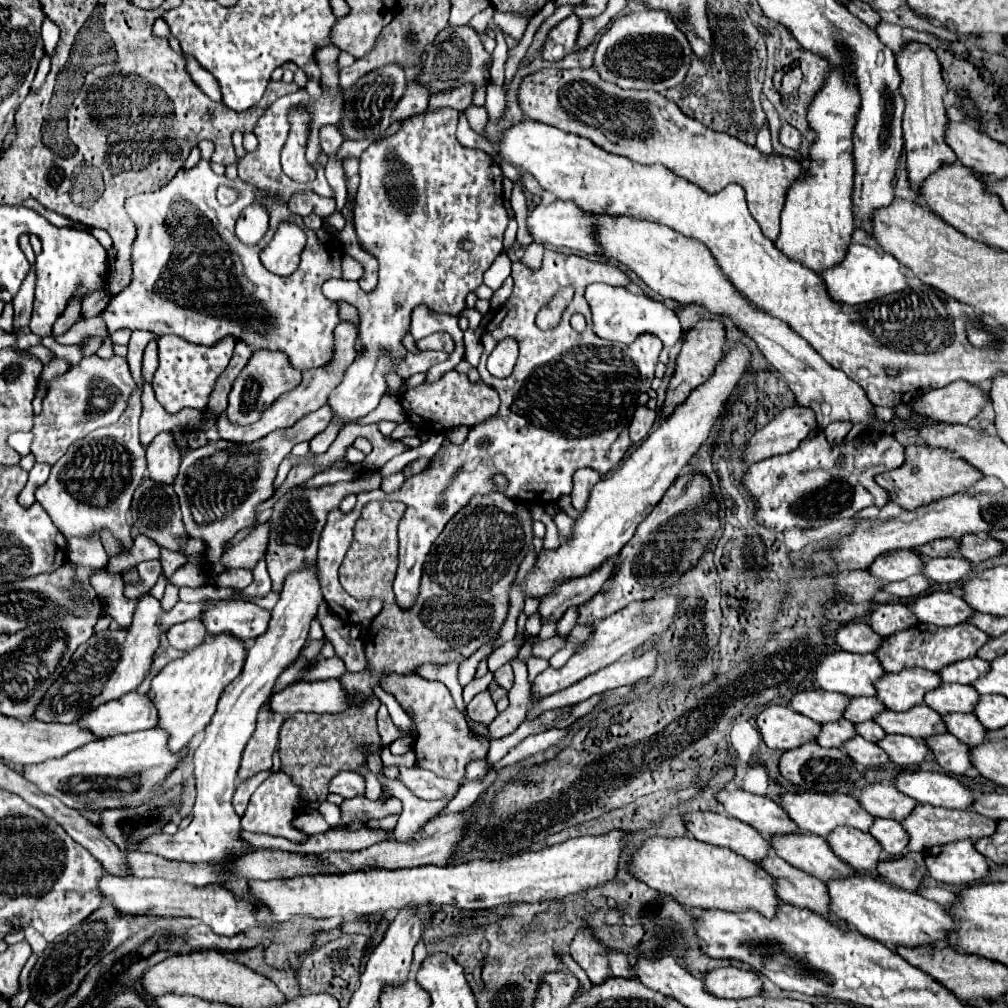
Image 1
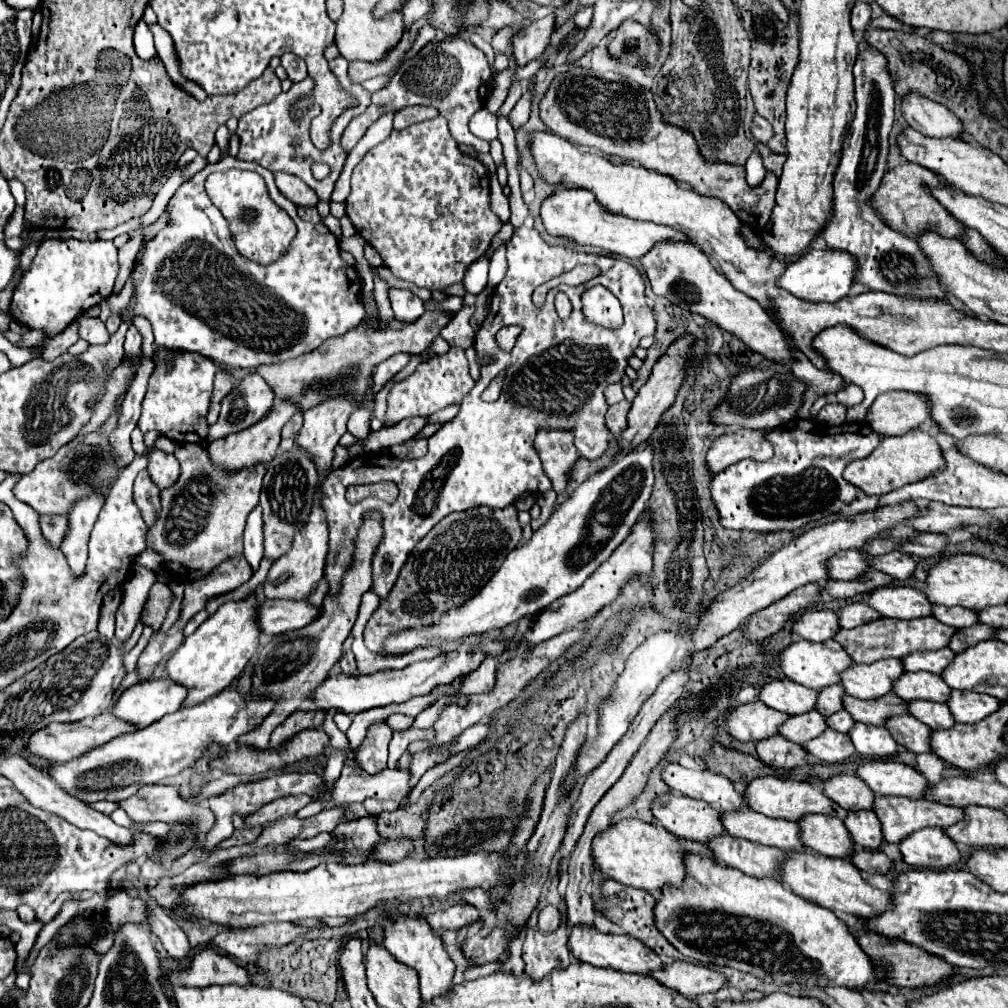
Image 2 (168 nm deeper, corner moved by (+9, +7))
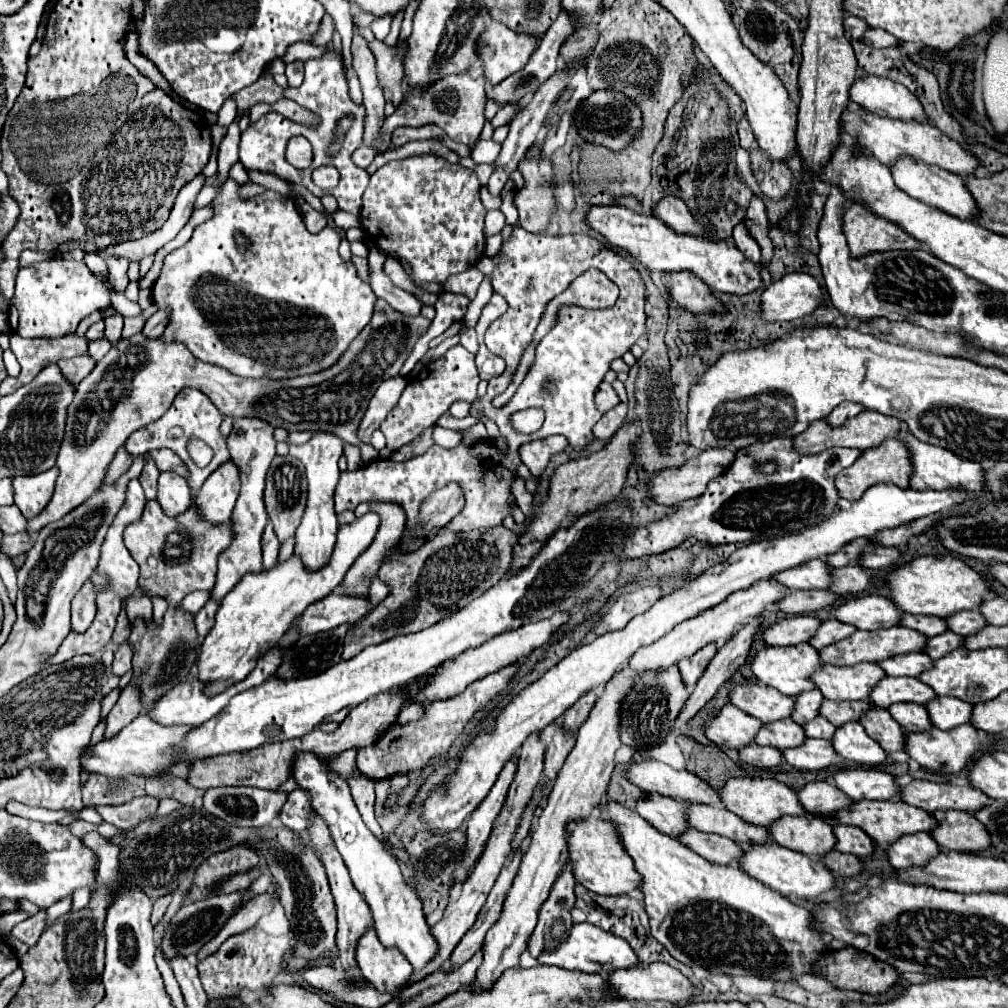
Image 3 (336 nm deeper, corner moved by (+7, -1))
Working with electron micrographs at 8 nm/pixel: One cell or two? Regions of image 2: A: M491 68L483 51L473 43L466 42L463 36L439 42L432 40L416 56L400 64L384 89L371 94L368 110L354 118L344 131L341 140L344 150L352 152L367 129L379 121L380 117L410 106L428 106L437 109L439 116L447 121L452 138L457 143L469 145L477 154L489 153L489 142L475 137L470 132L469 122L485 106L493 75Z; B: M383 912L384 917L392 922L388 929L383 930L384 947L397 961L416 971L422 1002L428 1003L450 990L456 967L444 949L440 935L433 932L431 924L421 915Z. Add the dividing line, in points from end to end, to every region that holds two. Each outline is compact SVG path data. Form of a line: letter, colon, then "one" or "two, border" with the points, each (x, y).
A: one
B: one

